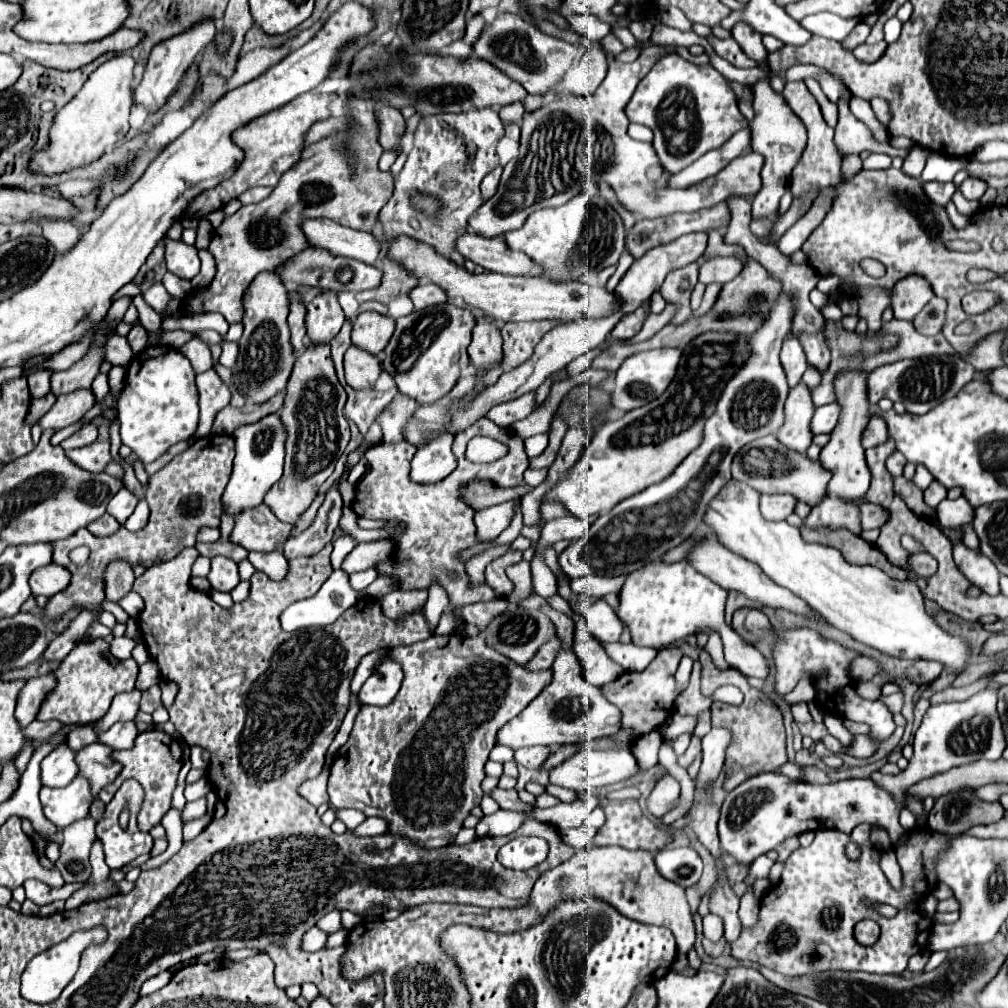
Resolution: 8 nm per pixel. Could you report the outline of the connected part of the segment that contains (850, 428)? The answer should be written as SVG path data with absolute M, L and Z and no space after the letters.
M845 372L841 376L837 376L835 380L835 390L837 390L837 402L843 404L843 412L841 412L841 420L837 424L837 428L831 432L831 440L827 446L823 446L821 450L821 464L833 472L831 484L827 486L829 494L835 494L843 500L849 498L861 498L867 488L869 488L869 468L865 464L865 450L861 446L861 432L869 422L869 400L865 394L865 384L867 374L857 374L857 372Z

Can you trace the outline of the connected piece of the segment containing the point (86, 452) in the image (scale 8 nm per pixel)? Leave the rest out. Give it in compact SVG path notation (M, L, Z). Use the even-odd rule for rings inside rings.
M103 440L103 442L93 442L89 446L83 446L83 448L77 448L77 450L71 450L67 452L67 456L79 464L83 470L95 470L97 474L105 470L105 466L113 460L111 458L111 452L109 452L109 440Z

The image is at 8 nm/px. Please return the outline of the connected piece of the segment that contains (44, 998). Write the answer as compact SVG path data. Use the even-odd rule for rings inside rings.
M95 926L93 930L87 928L87 930L81 930L81 932L75 932L71 934L67 940L55 944L53 948L49 948L47 952L35 956L27 968L23 970L21 974L21 994L31 1000L31 1002L53 1002L61 992L63 988L73 980L75 972L77 972L77 966L79 966L79 958L81 958L81 952L87 948L87 946L93 946L93 944L103 944L107 940L107 930L105 926Z

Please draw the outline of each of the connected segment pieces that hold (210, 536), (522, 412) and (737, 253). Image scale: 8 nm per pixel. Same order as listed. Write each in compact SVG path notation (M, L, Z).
M199 528L197 542L217 542L221 536L219 528Z
M529 392L527 396L519 396L515 400L503 402L493 406L485 418L489 418L491 422L495 422L497 426L508 427L514 422L526 418L535 407L535 394Z
M710 229L707 233L709 239L707 250L705 250L705 254L703 254L705 260L707 260L707 258L713 258L713 256L735 256L735 258L739 258L739 260L743 262L743 266L747 264L749 256L745 254L745 250L743 250L741 246L729 246L729 244L721 242L720 230Z

